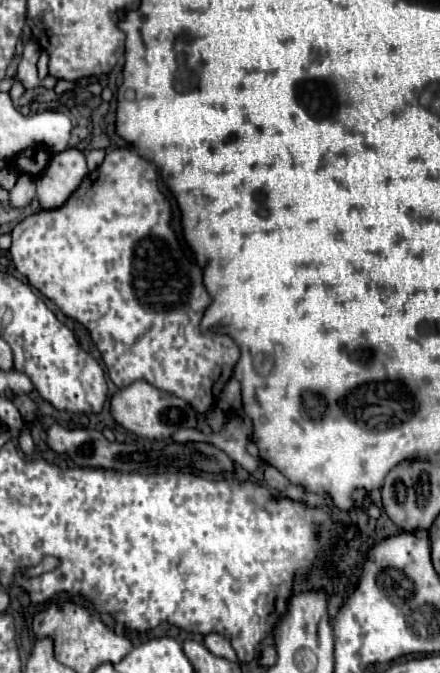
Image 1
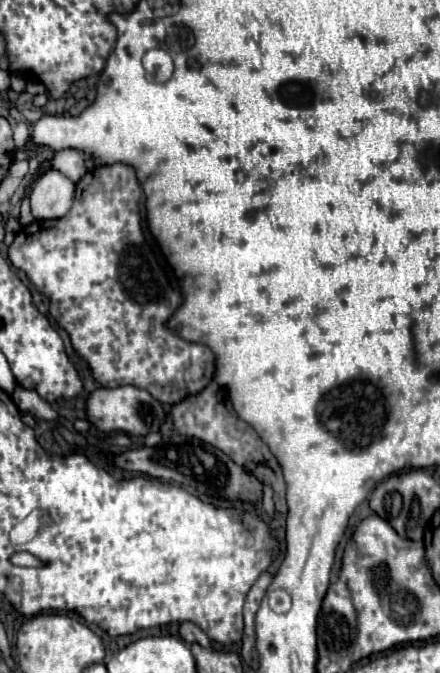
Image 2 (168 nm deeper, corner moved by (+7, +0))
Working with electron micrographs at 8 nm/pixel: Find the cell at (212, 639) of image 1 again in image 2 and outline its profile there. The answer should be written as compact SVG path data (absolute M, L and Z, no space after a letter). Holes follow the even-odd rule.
M182 623L180 625L180 637L186 641L186 643L200 643L202 647L212 647L208 635L194 623Z

